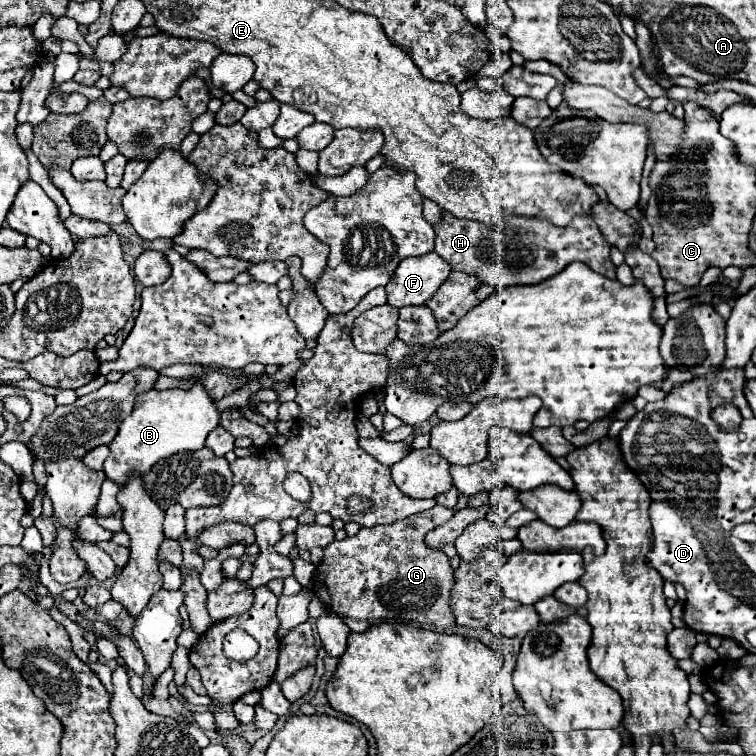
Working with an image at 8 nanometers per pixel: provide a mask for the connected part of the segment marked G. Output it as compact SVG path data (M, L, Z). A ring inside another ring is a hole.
M433 506L395 524L361 528L355 536L335 540L325 548L323 562L317 566L317 584L313 592L335 614L353 620L405 620L449 628L455 614L449 608L451 588L455 584L453 568L445 552L427 548L425 534L447 522L455 510Z

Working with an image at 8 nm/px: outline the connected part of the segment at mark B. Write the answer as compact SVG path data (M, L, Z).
M195 374L193 378L195 384L189 390L169 388L159 392L153 388L135 398L133 412L121 422L115 440L109 444L111 454L103 466L103 472L109 480L125 484L133 478L133 472L145 476L161 458L183 450L199 450L205 446L207 434L219 426L221 412L215 408L215 400L199 382L201 376Z

